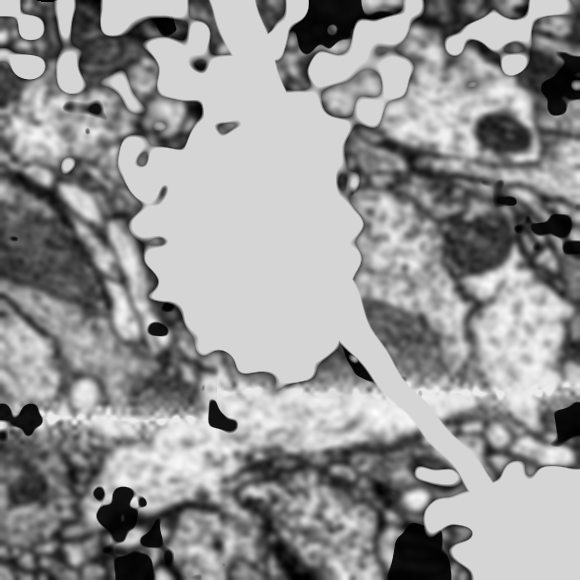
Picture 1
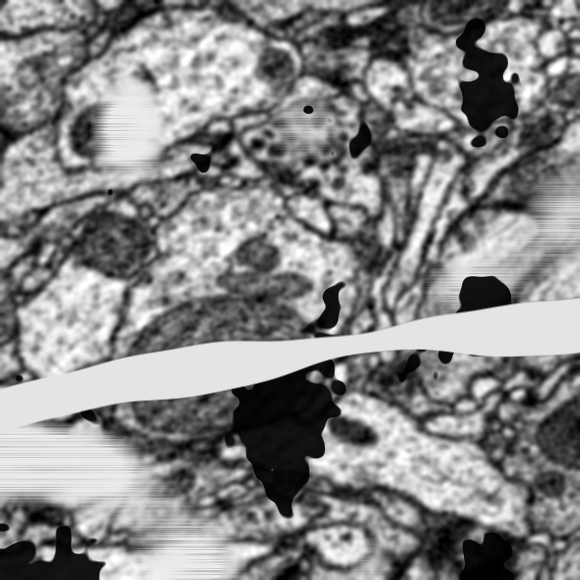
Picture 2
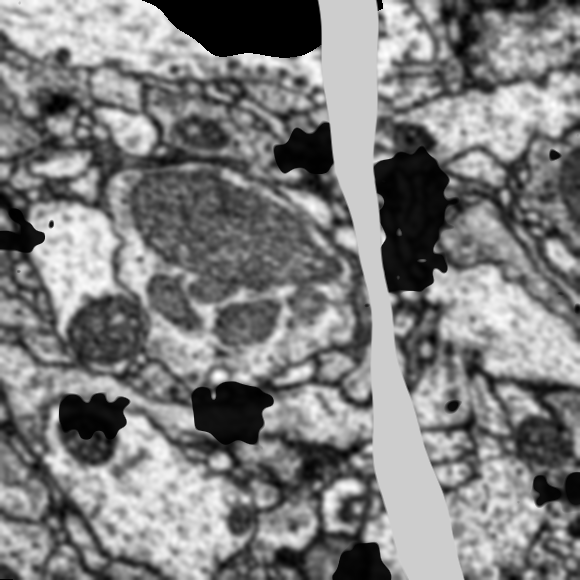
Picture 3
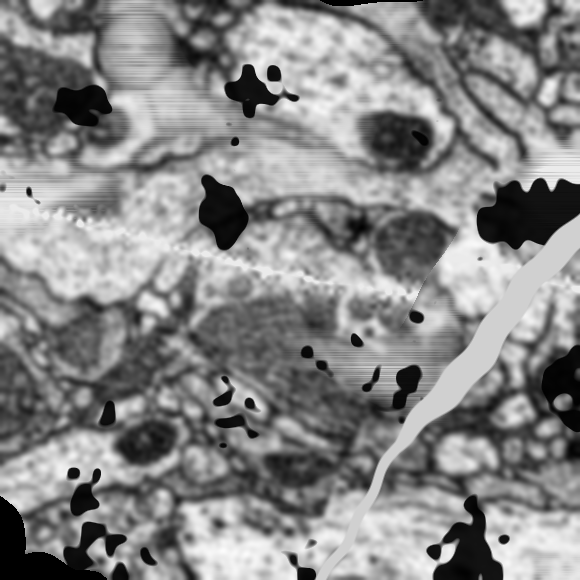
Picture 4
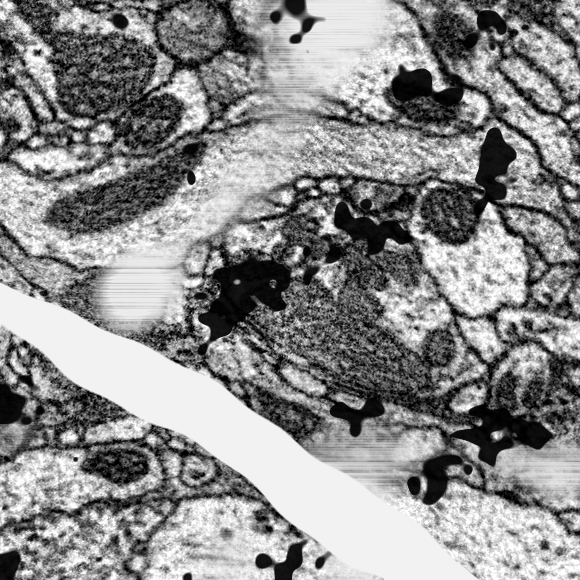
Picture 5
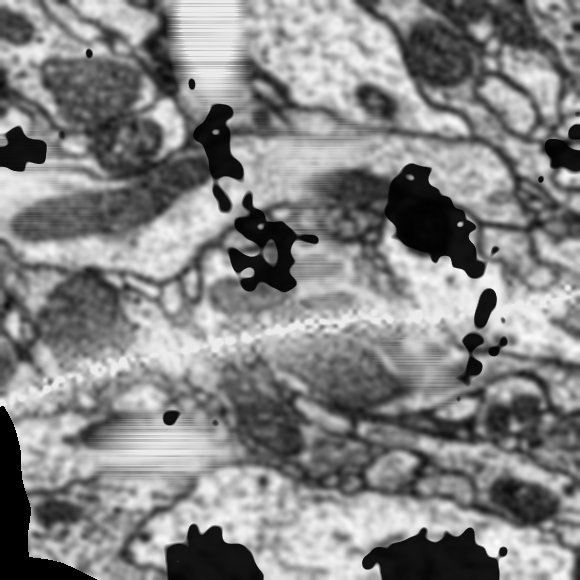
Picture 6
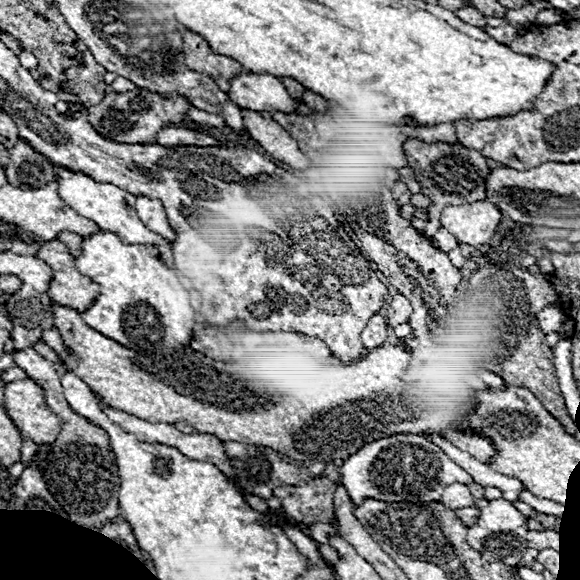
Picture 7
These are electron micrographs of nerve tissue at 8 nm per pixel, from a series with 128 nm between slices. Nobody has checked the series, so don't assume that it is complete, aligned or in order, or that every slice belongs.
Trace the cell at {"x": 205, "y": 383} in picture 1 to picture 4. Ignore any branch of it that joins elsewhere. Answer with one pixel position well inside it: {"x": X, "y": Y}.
{"x": 294, "y": 429}

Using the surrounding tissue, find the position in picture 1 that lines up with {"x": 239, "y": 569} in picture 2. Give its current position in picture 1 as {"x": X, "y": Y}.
{"x": 337, "y": 554}

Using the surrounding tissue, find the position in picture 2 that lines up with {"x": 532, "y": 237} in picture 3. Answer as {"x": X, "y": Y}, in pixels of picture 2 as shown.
{"x": 515, "y": 369}

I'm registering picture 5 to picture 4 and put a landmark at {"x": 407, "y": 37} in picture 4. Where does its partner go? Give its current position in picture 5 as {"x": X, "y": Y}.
{"x": 444, "y": 16}

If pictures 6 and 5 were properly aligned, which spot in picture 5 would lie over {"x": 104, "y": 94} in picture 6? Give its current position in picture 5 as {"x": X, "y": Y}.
{"x": 122, "y": 74}

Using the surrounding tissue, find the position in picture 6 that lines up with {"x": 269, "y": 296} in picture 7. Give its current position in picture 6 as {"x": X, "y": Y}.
{"x": 301, "y": 282}

